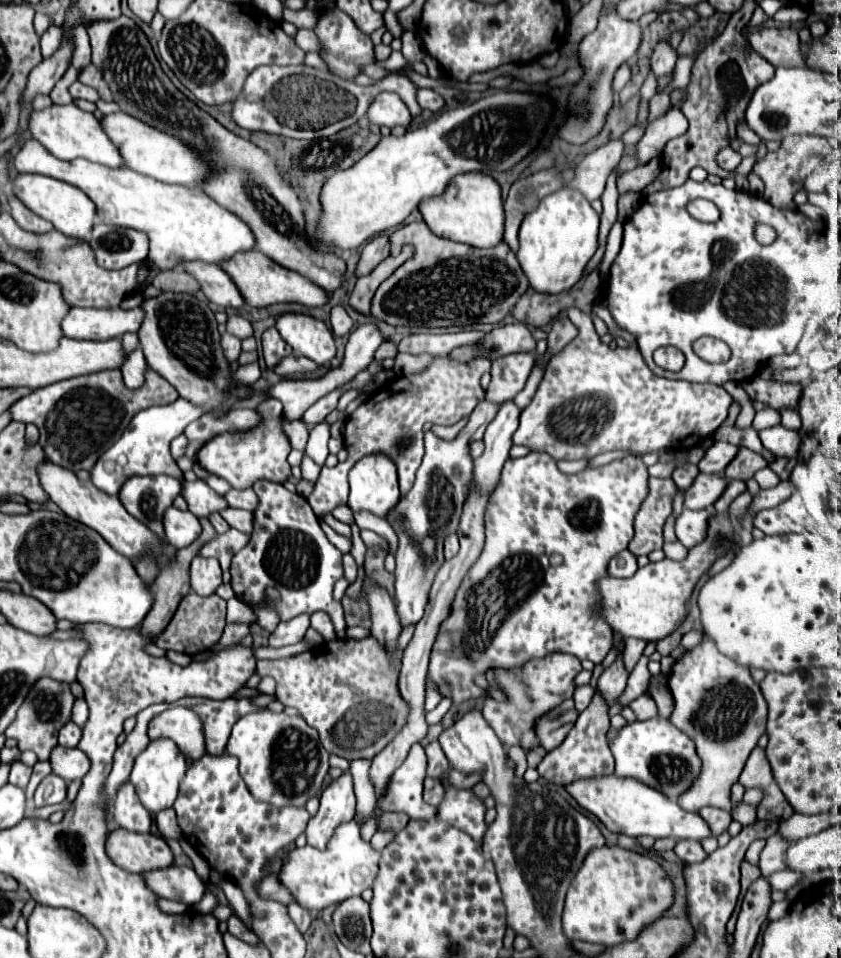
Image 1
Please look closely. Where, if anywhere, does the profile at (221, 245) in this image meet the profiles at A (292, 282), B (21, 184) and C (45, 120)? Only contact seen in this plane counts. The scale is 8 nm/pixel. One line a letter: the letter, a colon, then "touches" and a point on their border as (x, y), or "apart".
A: touches (236, 254)
B: touches (69, 183)
C: touches (74, 158)

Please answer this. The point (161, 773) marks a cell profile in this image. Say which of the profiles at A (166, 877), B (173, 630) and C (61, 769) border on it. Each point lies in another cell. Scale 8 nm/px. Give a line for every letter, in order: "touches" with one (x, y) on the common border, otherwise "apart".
A: apart
B: apart
C: apart

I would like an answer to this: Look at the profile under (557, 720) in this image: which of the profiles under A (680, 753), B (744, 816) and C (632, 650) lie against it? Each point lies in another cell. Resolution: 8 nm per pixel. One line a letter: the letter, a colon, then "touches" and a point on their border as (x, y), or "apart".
A: apart
B: apart
C: apart

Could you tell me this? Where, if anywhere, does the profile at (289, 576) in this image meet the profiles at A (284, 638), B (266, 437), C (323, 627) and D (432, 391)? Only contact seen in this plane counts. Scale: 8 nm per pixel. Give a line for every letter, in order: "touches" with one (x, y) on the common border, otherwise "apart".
A: touches (296, 616)
B: touches (268, 480)
C: touches (330, 620)
D: touches (312, 508)

